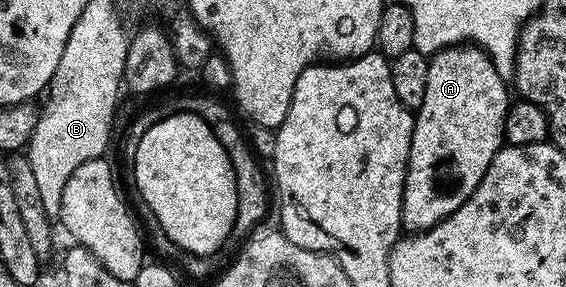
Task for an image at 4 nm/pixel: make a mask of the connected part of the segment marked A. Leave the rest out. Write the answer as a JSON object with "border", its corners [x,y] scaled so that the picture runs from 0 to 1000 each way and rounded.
{"border":[[[795,157],[760,199],[756,321],[749,328],[749,359],[735,383],[714,624],[710,794],[719,815],[770,791],[770,777],[792,763],[806,721],[820,721],[827,679],[848,652],[848,624],[855,624],[869,554],[894,491],[894,390],[905,362],[905,324],[901,338],[899,321],[896,272],[876,247],[866,195],[841,157]]]}

